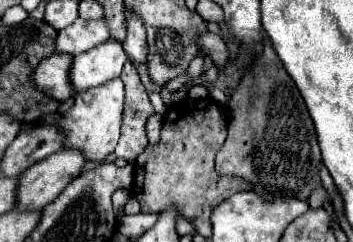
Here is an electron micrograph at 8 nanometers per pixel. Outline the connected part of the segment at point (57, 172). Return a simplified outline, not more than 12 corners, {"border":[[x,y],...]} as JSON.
{"border":[[60,150],[20,176],[20,210],[44,208],[86,166]]}

